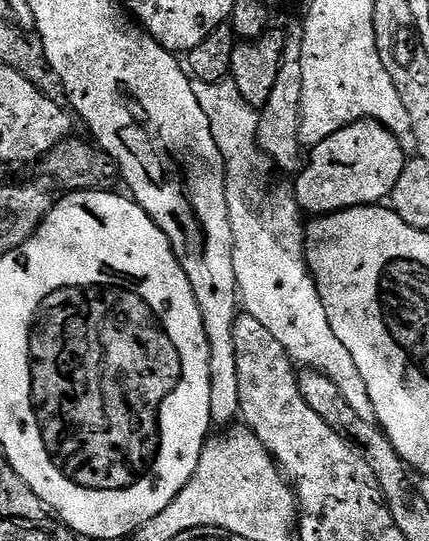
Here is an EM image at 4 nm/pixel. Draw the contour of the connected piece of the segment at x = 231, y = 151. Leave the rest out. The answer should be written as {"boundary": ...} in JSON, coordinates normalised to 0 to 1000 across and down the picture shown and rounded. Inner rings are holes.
{"boundary":[[[536,146],[494,157],[448,148],[445,159],[459,176],[459,190],[469,190],[469,205],[478,205],[492,240],[501,246],[506,272],[520,277],[520,298],[534,307],[534,412],[543,420],[543,501],[552,501],[564,569],[580,582],[590,582],[590,590],[604,591],[608,604],[620,604],[643,623],[646,634],[664,641],[690,677],[737,682],[748,693],[767,693],[767,701],[786,708],[795,730],[804,730],[814,752],[823,752],[823,760],[832,760],[841,774],[872,780],[869,738],[860,738],[851,701],[841,701],[832,671],[823,671],[823,656],[814,656],[814,647],[795,636],[795,627],[776,619],[776,604],[767,604],[767,582],[758,582],[758,560],[748,560],[748,545],[725,512],[725,495],[716,490],[711,409],[702,399],[697,377],[671,351],[669,357],[660,349],[629,357],[613,344],[613,320],[604,314],[606,211],[587,194],[571,190],[571,183],[562,183],[562,168],[552,168],[545,150]]]}

